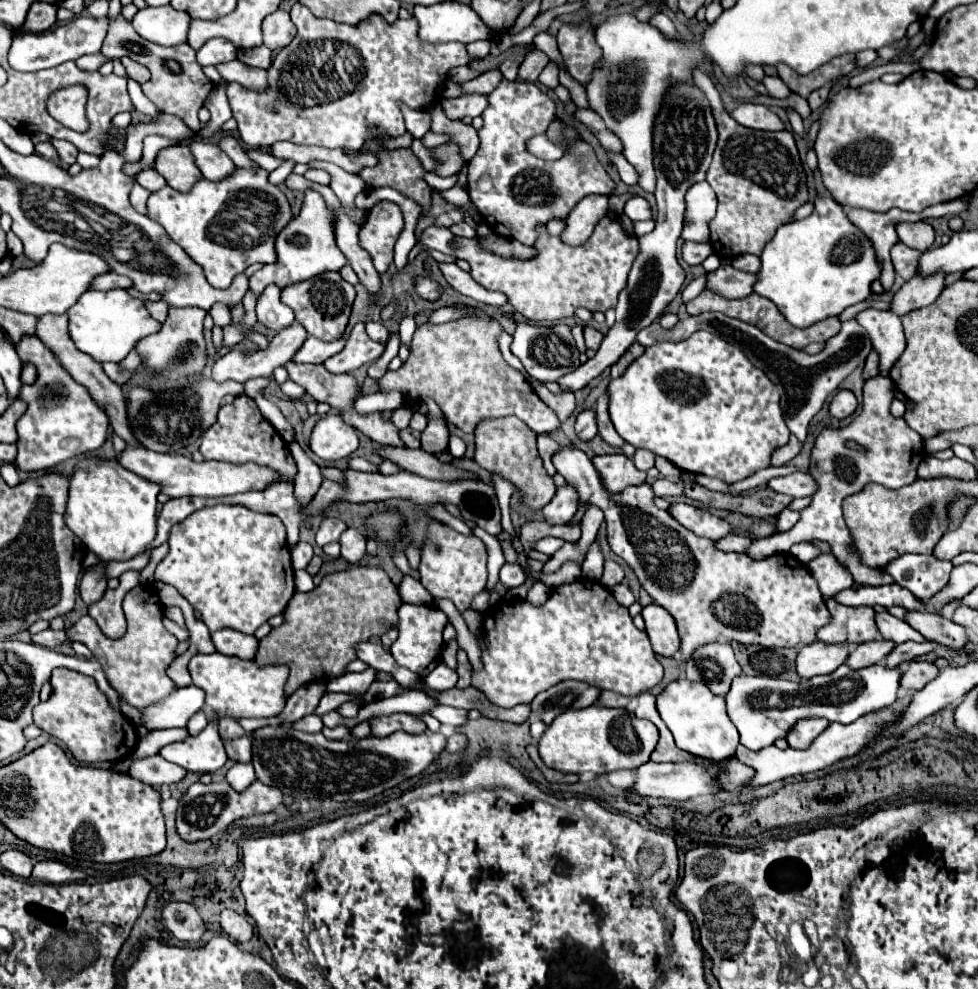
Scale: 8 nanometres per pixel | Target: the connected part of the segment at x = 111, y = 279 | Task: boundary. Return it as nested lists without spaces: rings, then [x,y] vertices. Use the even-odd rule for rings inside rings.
[[[104,273],[92,281],[92,289],[98,289],[98,291],[108,291],[108,289],[118,289],[118,287],[128,289],[130,279],[124,275],[116,275],[116,273]]]

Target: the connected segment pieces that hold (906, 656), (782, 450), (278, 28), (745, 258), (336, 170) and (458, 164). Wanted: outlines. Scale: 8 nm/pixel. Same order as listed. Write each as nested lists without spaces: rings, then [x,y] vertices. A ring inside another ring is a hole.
[[[906,641],[906,643],[900,643],[896,645],[884,659],[884,667],[898,667],[900,663],[904,661],[912,661],[914,657],[918,655],[924,655],[924,653],[930,653],[932,649],[936,649],[938,645],[932,643],[932,641],[926,641],[926,643],[912,643],[912,641]]]
[[[791,434],[789,442],[783,447],[778,447],[778,449],[772,453],[772,459],[770,459],[772,465],[786,465],[786,463],[790,463],[790,461],[798,455],[802,446],[803,444]]]
[[[278,9],[264,19],[262,33],[264,33],[264,45],[272,51],[278,51],[278,49],[284,49],[294,39],[296,27],[290,21],[290,15]]]
[[[742,255],[742,257],[736,257],[732,261],[732,265],[736,269],[742,269],[742,271],[748,271],[748,273],[756,273],[760,269],[760,257],[754,257],[754,255]]]
[[[310,161],[308,163],[312,169],[324,169],[330,173],[330,187],[332,191],[338,195],[338,199],[342,201],[344,209],[348,211],[350,217],[354,217],[354,221],[358,225],[364,223],[364,211],[360,211],[356,205],[354,205],[354,197],[364,189],[364,183],[362,179],[358,179],[356,175],[340,169],[338,165],[332,165],[332,163],[326,163],[326,161]]]
[[[440,145],[440,147],[434,149],[434,155],[440,159],[440,165],[434,173],[442,175],[442,177],[450,177],[450,175],[458,173],[464,165],[464,159],[460,157],[456,145],[444,145],[444,147]]]

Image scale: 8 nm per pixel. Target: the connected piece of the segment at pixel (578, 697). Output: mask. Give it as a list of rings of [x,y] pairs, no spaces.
[[[564,681],[536,695],[530,703],[530,709],[548,727],[556,715],[596,703],[596,695],[600,695],[598,687],[580,681]]]

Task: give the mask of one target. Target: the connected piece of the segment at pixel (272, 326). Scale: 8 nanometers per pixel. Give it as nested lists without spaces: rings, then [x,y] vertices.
[[[268,285],[256,303],[258,323],[270,331],[280,331],[294,323],[294,313],[280,301],[280,289]]]

